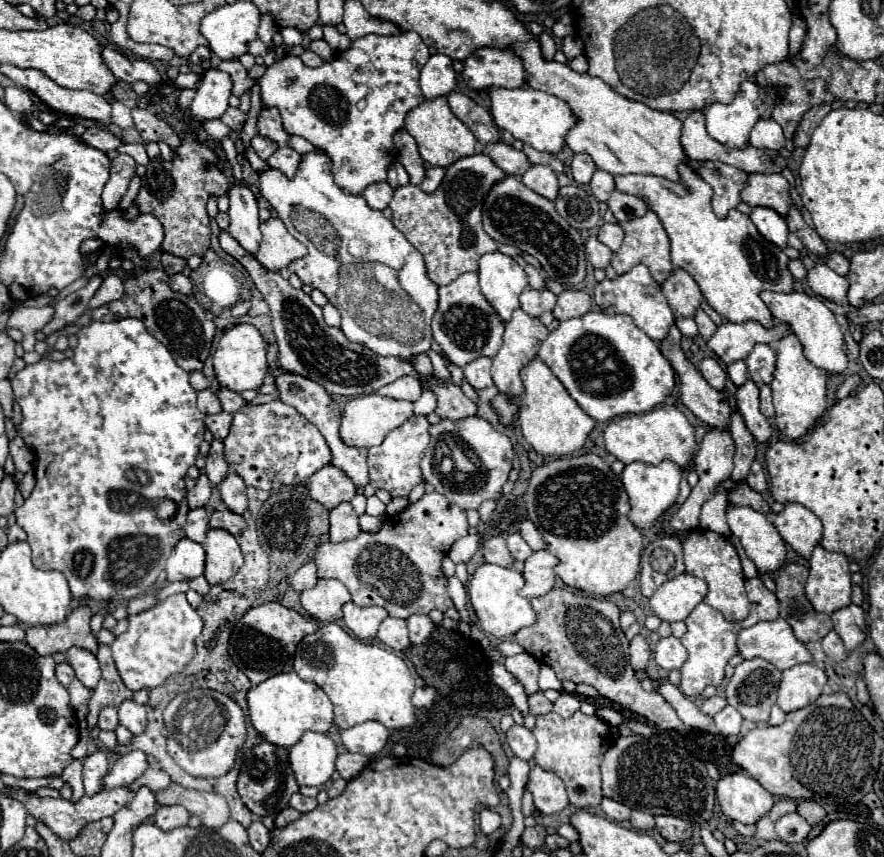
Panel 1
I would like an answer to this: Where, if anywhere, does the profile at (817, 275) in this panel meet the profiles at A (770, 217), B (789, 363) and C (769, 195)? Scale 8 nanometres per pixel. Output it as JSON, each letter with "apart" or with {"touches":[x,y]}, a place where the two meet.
{"A":"apart","B":"apart","C":"apart"}

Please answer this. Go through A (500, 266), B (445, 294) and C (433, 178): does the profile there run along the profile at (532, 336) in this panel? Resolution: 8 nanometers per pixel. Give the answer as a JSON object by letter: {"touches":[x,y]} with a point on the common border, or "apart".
{"A":{"touches":[512,314]},"B":{"touches":[502,340]},"C":"apart"}

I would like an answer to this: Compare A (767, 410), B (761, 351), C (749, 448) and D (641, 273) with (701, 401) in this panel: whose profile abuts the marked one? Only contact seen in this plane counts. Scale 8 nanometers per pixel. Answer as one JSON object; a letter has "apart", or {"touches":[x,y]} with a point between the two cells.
{"A":"apart","B":"apart","C":{"touches":[730,419]},"D":{"touches":[667,333]}}

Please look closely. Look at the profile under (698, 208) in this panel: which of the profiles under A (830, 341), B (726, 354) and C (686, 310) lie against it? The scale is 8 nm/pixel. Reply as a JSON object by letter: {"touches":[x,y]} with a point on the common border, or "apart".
{"A":{"touches":[766,304]},"B":{"touches":[751,320]},"C":{"touches":[691,278]}}

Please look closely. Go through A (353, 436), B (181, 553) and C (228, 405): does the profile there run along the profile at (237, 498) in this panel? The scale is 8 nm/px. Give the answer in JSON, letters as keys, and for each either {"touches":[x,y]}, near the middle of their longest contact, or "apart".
{"A":"apart","B":"apart","C":"apart"}

